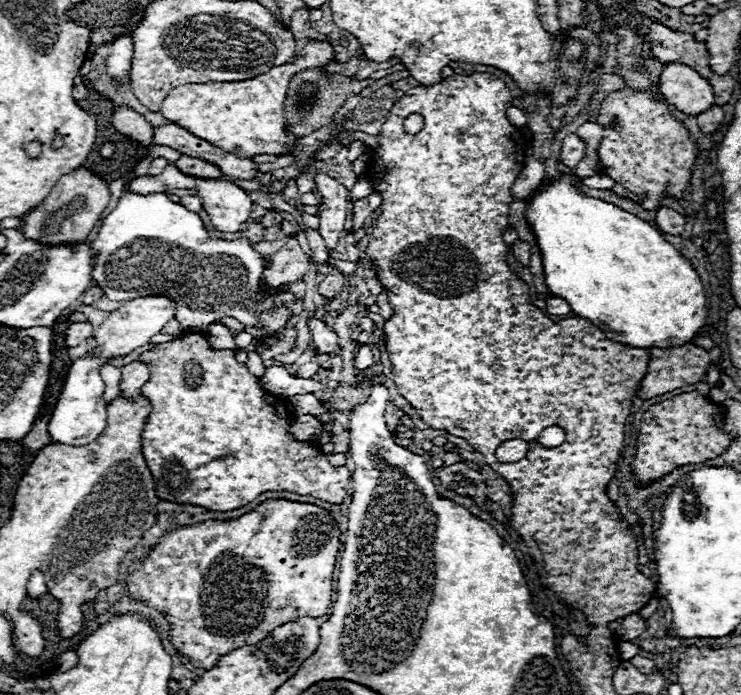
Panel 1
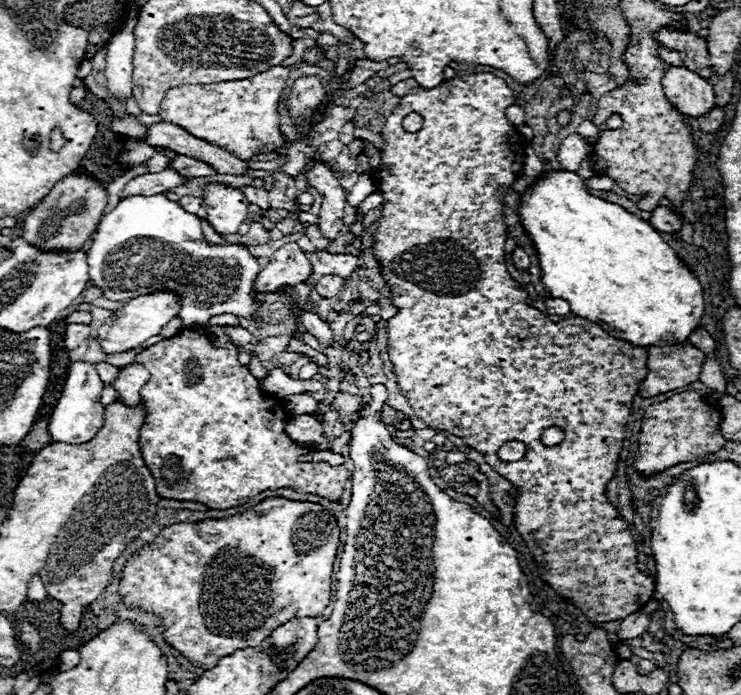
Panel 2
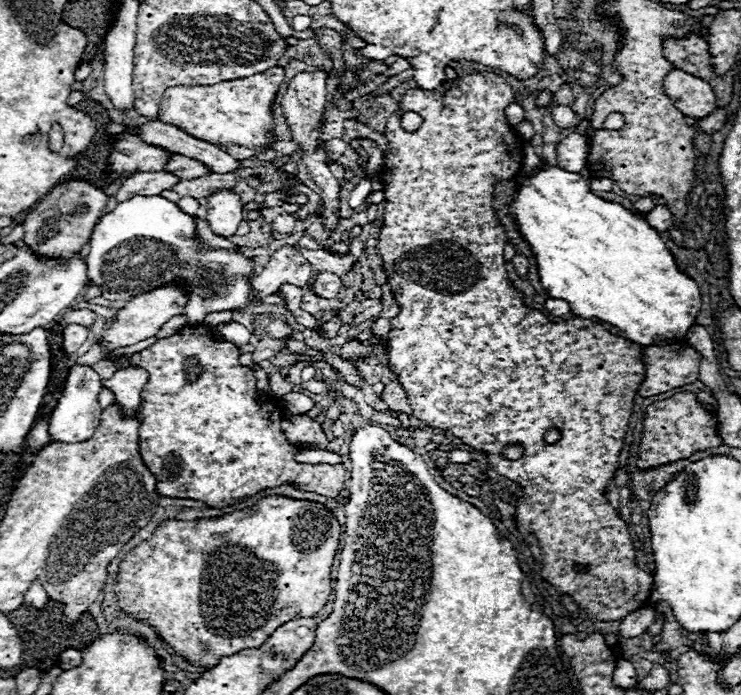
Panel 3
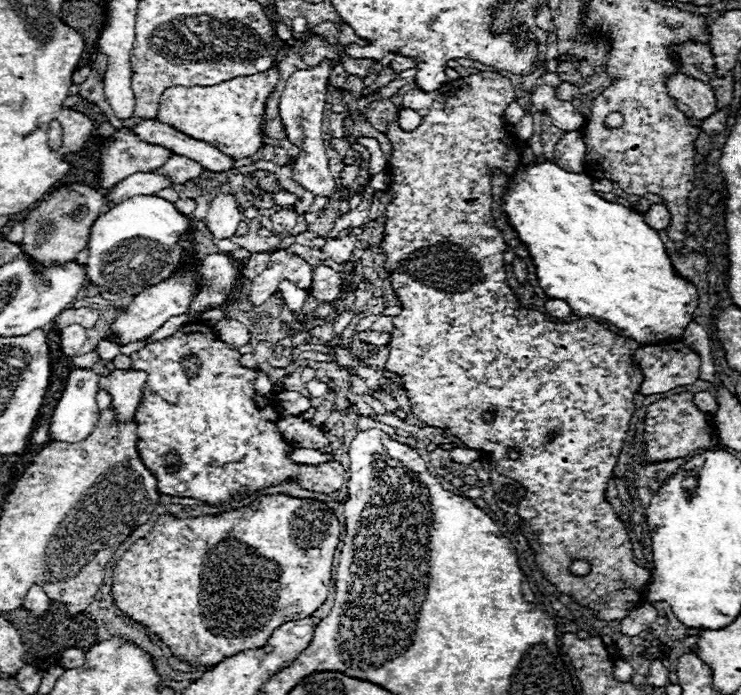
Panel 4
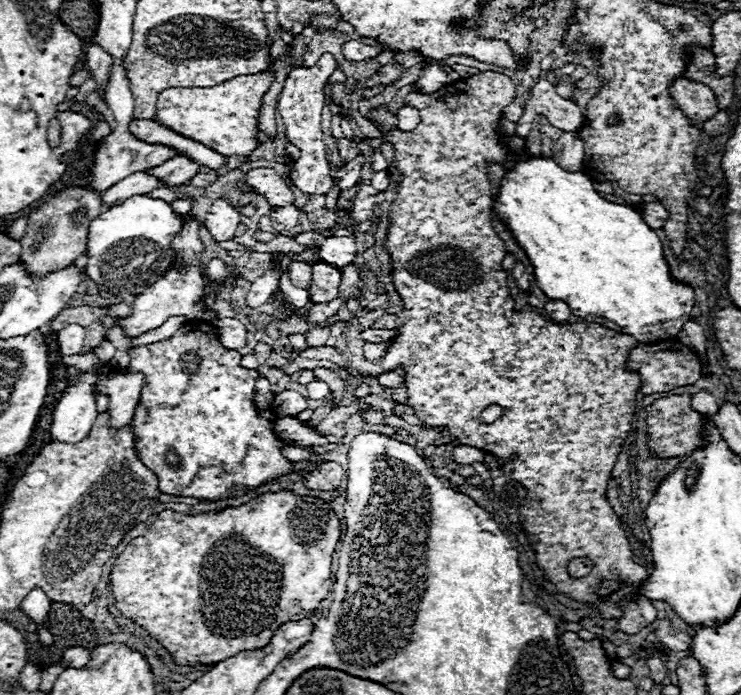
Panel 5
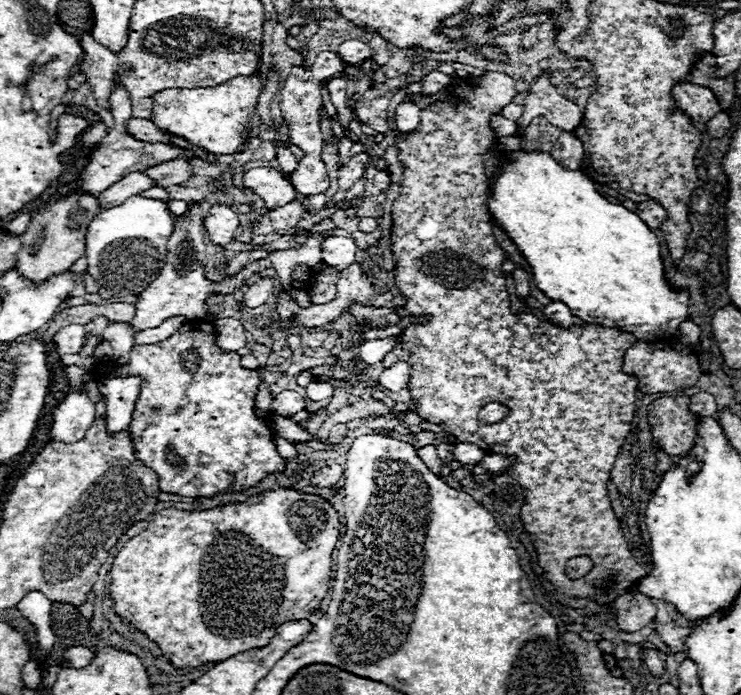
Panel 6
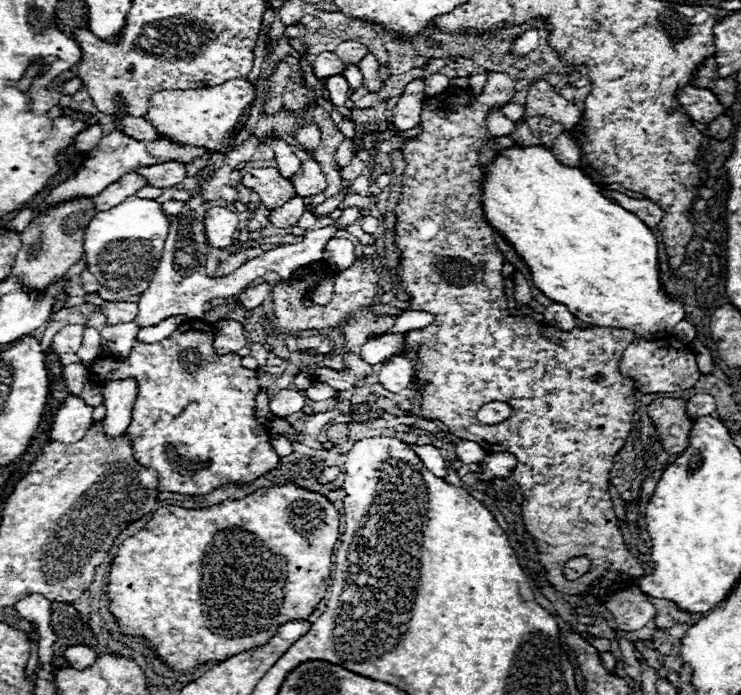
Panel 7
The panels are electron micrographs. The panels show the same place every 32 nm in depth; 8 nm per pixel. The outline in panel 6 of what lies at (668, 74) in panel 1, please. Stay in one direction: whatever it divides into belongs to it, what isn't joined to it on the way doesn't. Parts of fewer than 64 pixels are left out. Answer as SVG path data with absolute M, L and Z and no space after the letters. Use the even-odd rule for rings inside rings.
M684 82L684 84L676 84L676 88L672 90L672 94L674 94L678 106L694 122L706 124L718 112L722 112L722 108L720 108L714 92L708 90L708 88L704 88L704 86L696 86L696 84Z

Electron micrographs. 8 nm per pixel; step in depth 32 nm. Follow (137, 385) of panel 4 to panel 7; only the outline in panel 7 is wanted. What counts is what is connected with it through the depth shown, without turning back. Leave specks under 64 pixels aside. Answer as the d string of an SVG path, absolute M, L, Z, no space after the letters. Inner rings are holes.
M118 380L102 386L104 394L104 434L106 438L116 438L126 432L132 420L132 408L136 400L136 382L134 380Z

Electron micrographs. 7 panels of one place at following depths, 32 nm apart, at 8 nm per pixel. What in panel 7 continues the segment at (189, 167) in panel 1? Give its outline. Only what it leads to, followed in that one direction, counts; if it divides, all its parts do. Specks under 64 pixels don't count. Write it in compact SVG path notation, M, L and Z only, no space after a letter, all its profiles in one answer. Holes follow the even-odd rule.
M164 162L164 164L154 164L146 168L138 168L136 174L144 176L150 186L156 188L170 188L186 178L186 166L180 162Z

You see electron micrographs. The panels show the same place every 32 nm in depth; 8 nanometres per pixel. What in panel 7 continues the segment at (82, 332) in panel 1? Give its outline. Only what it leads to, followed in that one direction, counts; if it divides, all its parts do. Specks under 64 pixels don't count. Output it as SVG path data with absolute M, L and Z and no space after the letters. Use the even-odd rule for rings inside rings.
M70 324L64 326L52 340L52 350L56 354L64 354L64 352L76 352L82 344L82 324Z

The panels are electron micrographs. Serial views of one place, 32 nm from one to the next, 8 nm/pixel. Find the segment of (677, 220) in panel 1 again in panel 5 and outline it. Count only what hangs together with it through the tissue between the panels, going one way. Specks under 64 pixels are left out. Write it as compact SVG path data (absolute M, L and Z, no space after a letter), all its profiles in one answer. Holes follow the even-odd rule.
M646 202L642 210L638 210L638 214L642 216L642 220L652 228L652 230L658 230L664 226L664 222L668 220L668 212L662 204L658 202Z

